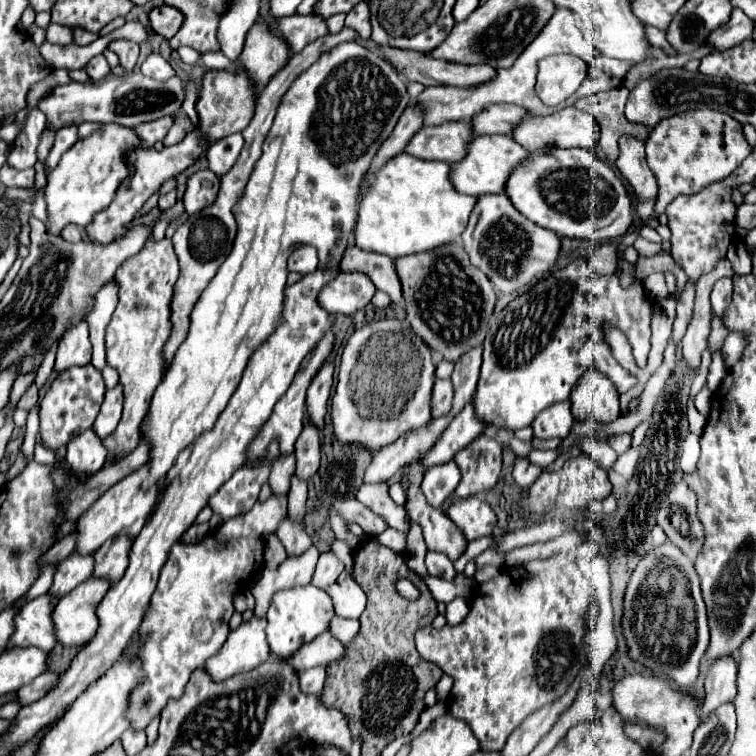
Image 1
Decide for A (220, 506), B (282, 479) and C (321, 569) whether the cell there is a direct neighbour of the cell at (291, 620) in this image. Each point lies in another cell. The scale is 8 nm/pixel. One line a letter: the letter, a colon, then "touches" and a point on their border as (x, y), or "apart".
A: apart
B: apart
C: touches (317, 587)

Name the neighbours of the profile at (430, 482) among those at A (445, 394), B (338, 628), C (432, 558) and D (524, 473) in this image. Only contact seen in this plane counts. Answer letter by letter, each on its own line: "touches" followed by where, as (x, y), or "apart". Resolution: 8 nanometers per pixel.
A: apart
B: apart
C: apart
D: apart

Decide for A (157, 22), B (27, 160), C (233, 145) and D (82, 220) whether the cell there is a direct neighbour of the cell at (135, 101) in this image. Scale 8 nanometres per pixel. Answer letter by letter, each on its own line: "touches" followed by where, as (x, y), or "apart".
A: apart
B: touches (42, 113)
C: apart
D: touches (118, 123)

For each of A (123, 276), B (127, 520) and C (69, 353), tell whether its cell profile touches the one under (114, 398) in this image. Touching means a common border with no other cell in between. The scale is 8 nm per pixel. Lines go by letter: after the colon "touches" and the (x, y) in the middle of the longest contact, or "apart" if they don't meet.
A: touches (121, 412)
B: apart
C: apart

